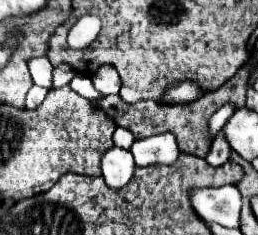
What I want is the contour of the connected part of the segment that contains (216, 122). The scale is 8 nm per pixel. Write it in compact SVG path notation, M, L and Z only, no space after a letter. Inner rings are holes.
M225 104L221 110L217 110L211 118L209 118L209 140L213 142L219 134L219 130L225 126L227 118L231 118L231 114L235 112L235 106L233 104Z

